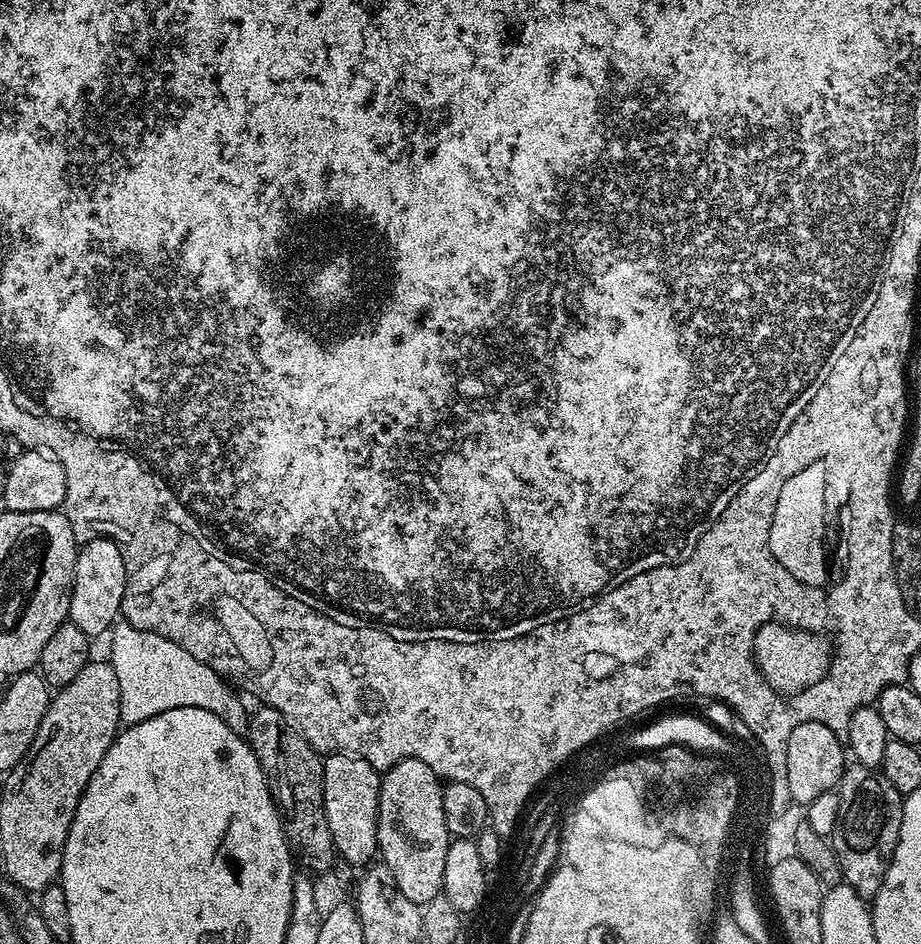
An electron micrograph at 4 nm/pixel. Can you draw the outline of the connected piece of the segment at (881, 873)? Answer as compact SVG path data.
M852 762L840 777L838 795L838 822L830 841L837 854L843 883L849 884L859 896L874 898L886 878L898 842L904 809L902 793L894 790L875 767Z

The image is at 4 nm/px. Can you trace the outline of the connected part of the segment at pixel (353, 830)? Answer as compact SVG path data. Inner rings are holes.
M334 752L323 757L324 809L339 859L368 866L378 852L378 794L381 773L370 762L351 752Z

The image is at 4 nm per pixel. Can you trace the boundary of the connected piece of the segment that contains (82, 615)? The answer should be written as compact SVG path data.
M98 536L89 541L89 544L81 543L76 554L68 620L88 637L96 638L104 631L105 635L121 615L120 607L126 591L126 562L124 552L115 540Z

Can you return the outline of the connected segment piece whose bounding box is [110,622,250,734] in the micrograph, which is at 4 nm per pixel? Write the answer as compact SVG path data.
M126 622L111 629L112 657L110 663L114 674L118 674L120 691L120 722L131 726L146 718L162 714L166 710L194 706L218 714L230 730L247 733L250 712L240 701L241 693L225 677L220 676L206 662L198 662L194 654L182 650L170 638L162 638L153 632L143 632Z

